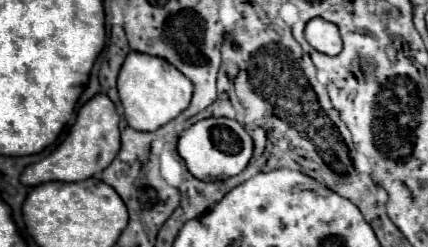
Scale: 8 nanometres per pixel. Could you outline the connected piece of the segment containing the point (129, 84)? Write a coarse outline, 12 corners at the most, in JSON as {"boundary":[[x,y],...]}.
{"boundary":[[130,52],[118,74],[126,122],[150,132],[188,108],[192,82]]}

